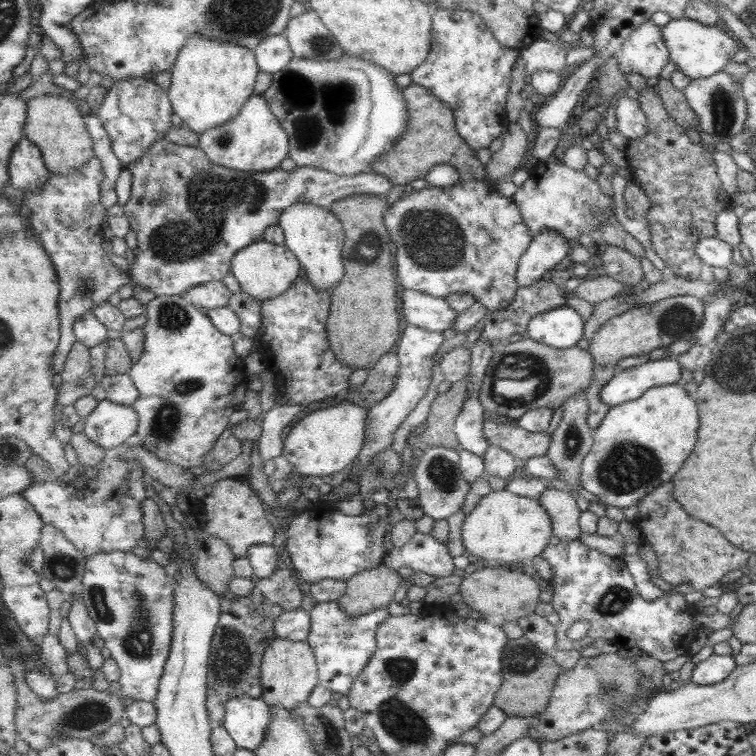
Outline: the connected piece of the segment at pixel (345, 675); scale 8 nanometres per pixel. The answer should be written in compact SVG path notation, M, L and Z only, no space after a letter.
M317 602L310 610L311 632L308 644L312 646L319 664L320 684L338 695L351 692L359 674L367 668L371 656L377 652L379 624L389 618L389 610L379 607L363 615L349 615L339 602Z

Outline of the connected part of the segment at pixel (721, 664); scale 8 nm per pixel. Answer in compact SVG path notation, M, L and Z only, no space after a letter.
M711 653L705 660L693 666L689 680L699 685L718 683L735 667L735 659L732 655L721 656Z

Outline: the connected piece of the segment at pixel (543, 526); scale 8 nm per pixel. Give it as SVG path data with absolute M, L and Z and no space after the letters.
M503 489L490 492L464 519L461 536L466 550L483 563L522 566L528 564L535 556L539 556L548 546L551 520L539 500Z

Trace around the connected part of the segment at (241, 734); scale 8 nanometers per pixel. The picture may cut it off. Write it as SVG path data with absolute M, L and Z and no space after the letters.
M241 696L226 704L223 726L235 739L238 748L256 751L265 742L272 721L271 706L262 697Z

